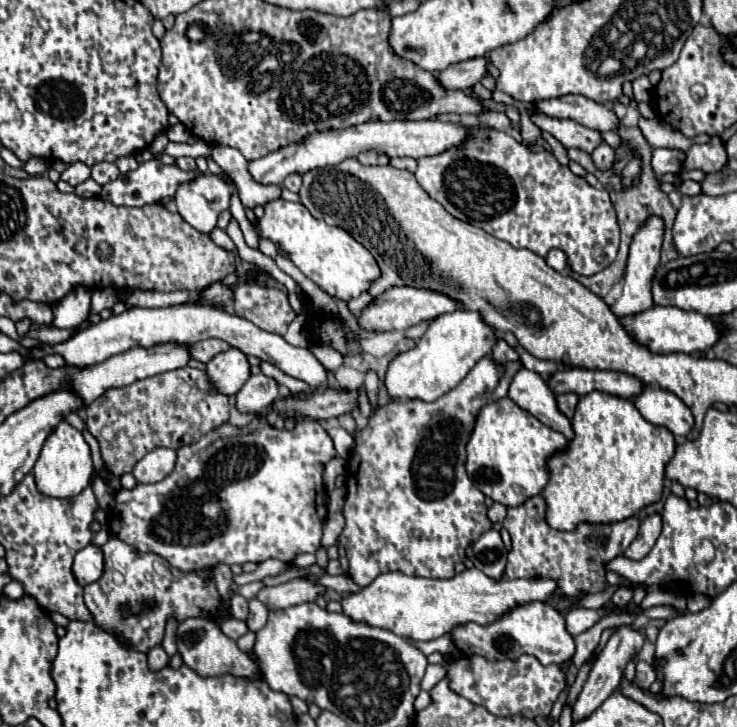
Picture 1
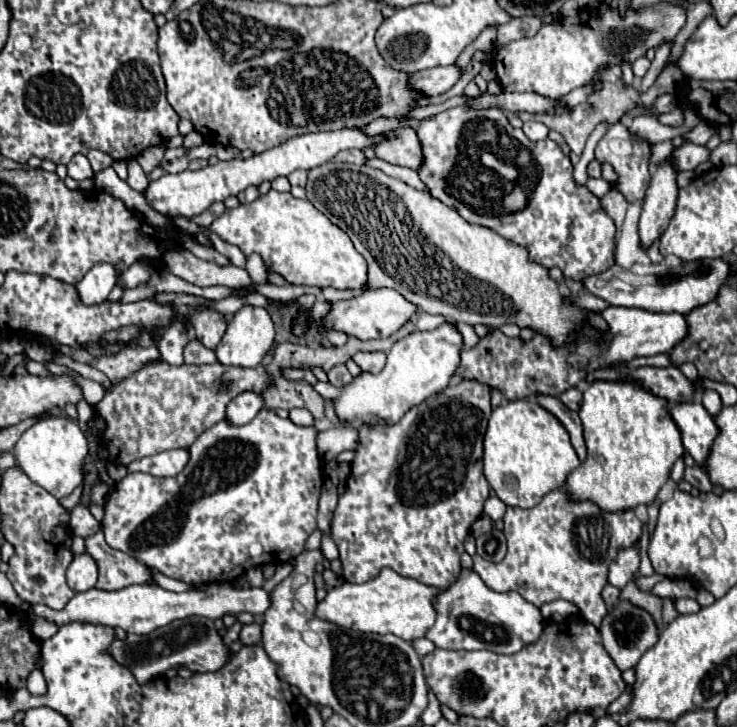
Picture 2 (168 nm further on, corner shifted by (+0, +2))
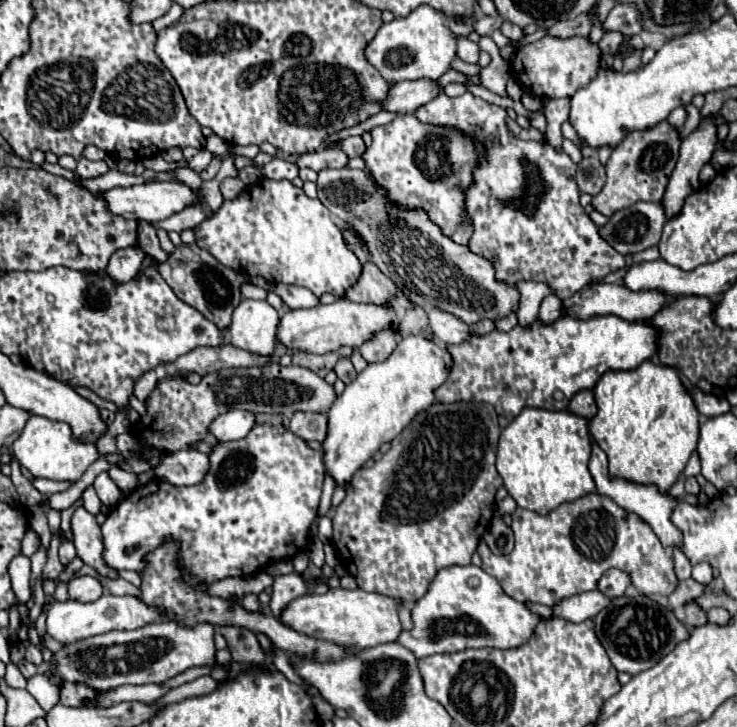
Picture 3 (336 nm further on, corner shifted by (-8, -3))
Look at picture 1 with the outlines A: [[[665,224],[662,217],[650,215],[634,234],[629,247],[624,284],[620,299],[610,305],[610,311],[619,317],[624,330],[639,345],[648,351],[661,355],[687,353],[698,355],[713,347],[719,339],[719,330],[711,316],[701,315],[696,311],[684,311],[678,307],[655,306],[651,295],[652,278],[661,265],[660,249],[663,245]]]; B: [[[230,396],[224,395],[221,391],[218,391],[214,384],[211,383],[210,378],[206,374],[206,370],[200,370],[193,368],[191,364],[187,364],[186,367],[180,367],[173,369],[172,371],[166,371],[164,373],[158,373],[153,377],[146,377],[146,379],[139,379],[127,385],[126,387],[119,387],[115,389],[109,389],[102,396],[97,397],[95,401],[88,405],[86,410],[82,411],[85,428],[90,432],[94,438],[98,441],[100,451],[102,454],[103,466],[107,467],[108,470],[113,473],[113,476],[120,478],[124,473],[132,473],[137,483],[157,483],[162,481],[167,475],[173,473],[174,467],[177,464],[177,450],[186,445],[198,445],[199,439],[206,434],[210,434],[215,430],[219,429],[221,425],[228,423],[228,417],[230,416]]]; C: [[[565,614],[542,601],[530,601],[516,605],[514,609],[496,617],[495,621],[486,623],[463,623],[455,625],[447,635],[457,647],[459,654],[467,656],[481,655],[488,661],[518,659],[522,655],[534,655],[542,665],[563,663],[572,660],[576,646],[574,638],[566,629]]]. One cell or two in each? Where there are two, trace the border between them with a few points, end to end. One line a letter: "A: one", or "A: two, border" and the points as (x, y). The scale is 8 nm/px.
A: two, border (654, 306), (636, 312), (619, 318)
B: two, border (176, 450), (165, 446), (156, 447), (150, 450), (131, 469), (131, 472)
C: one

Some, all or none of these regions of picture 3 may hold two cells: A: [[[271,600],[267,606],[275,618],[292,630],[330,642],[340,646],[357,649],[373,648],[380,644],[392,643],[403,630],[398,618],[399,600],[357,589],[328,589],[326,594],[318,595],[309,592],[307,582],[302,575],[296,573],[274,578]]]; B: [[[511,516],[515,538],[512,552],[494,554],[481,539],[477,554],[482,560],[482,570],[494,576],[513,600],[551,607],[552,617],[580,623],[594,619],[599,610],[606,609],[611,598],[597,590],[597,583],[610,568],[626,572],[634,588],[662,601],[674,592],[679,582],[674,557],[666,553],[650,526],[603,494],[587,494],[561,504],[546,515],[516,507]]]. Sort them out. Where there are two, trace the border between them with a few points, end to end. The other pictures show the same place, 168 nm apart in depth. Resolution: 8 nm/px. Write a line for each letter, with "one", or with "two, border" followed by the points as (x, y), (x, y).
A: two, border (308, 592), (290, 601), (281, 610), (279, 617)
B: two, border (596, 590), (590, 589), (585, 592), (574, 593), (563, 597), (550, 606)

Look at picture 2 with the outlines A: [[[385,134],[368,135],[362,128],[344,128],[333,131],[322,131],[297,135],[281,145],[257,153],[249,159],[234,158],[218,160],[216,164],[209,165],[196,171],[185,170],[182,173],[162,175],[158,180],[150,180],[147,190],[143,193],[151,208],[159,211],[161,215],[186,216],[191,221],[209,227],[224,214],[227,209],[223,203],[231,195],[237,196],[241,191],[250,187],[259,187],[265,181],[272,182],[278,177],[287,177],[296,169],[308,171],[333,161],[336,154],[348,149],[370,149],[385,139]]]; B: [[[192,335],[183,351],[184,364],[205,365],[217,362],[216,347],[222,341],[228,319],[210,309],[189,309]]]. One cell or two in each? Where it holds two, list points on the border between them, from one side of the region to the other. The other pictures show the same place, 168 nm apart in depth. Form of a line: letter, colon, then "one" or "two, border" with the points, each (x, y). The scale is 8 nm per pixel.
A: two, border (222, 202), (215, 201), (191, 218)
B: two, border (193, 335), (206, 347), (214, 350)

